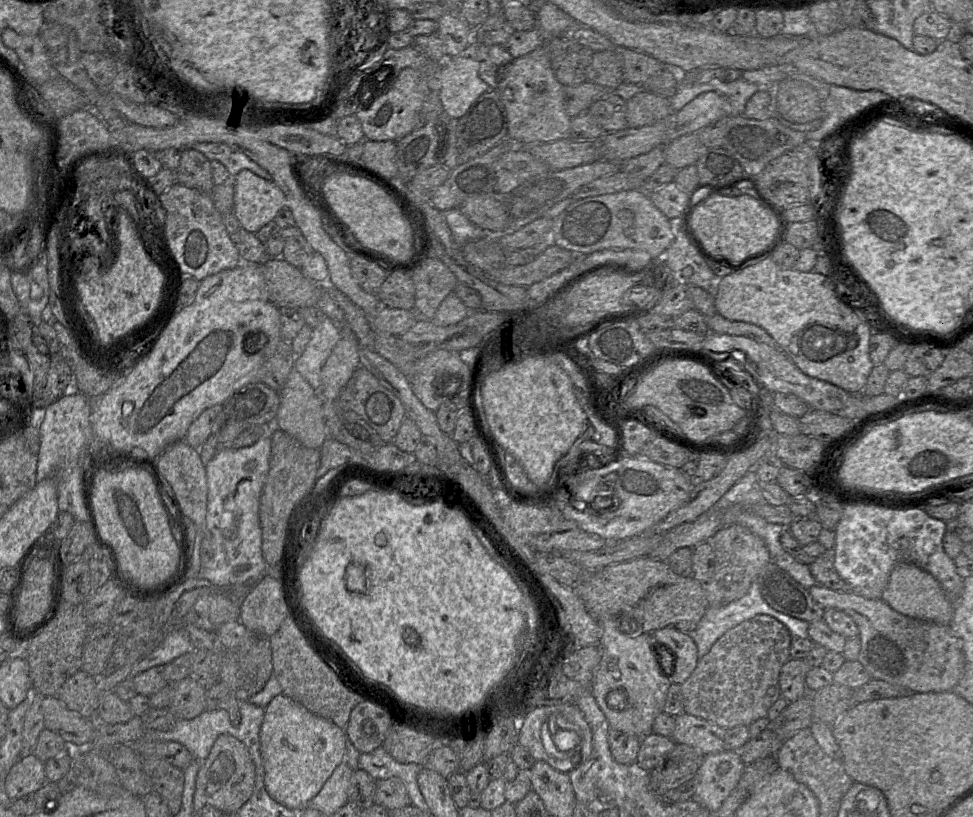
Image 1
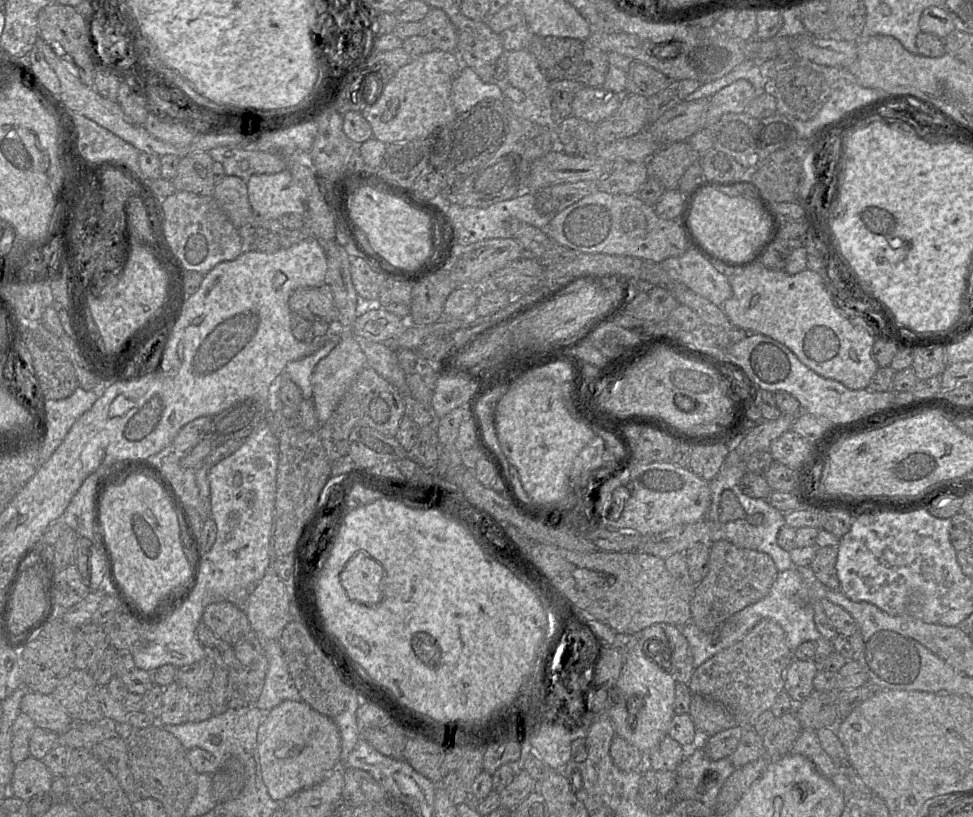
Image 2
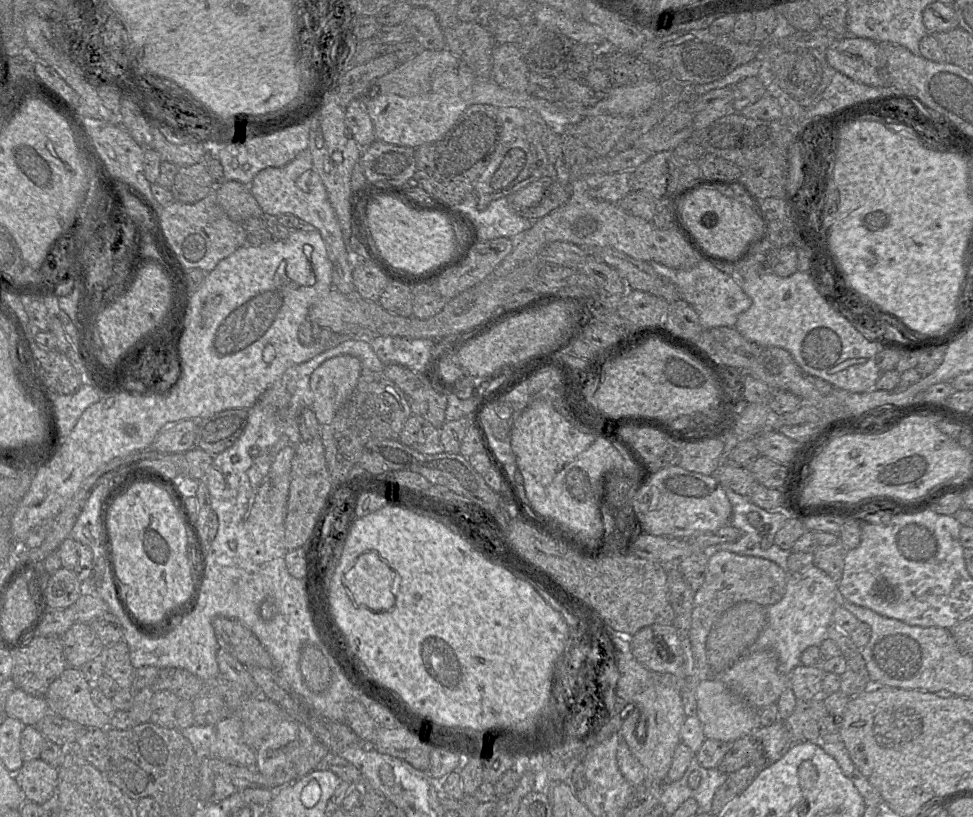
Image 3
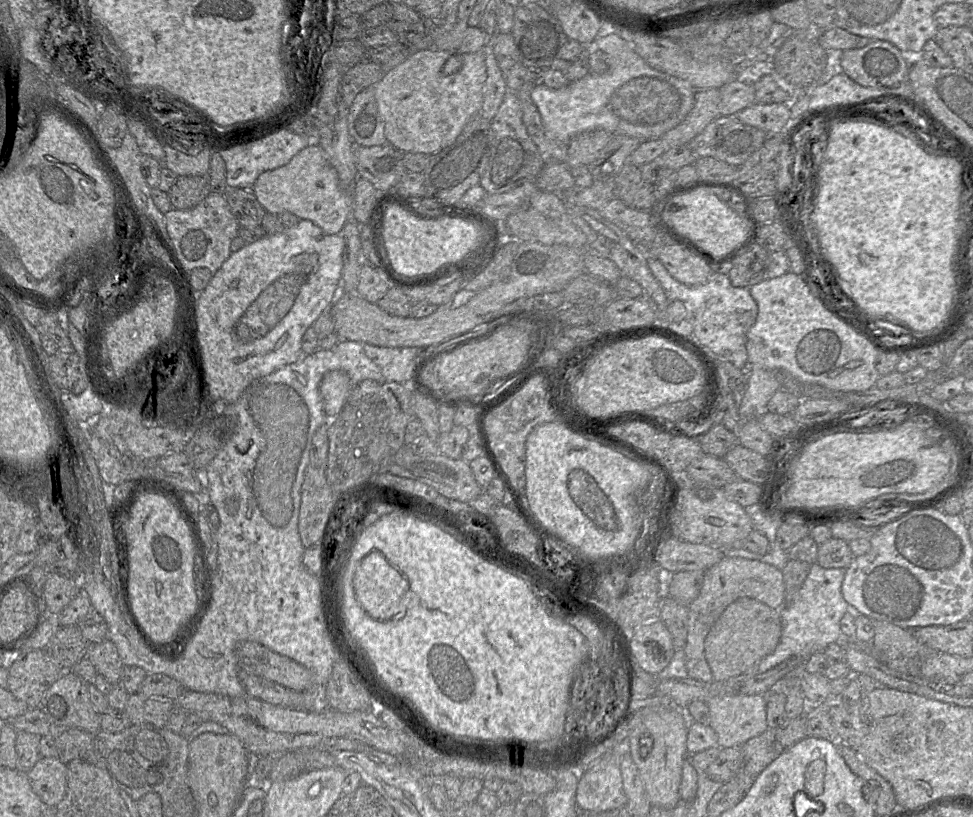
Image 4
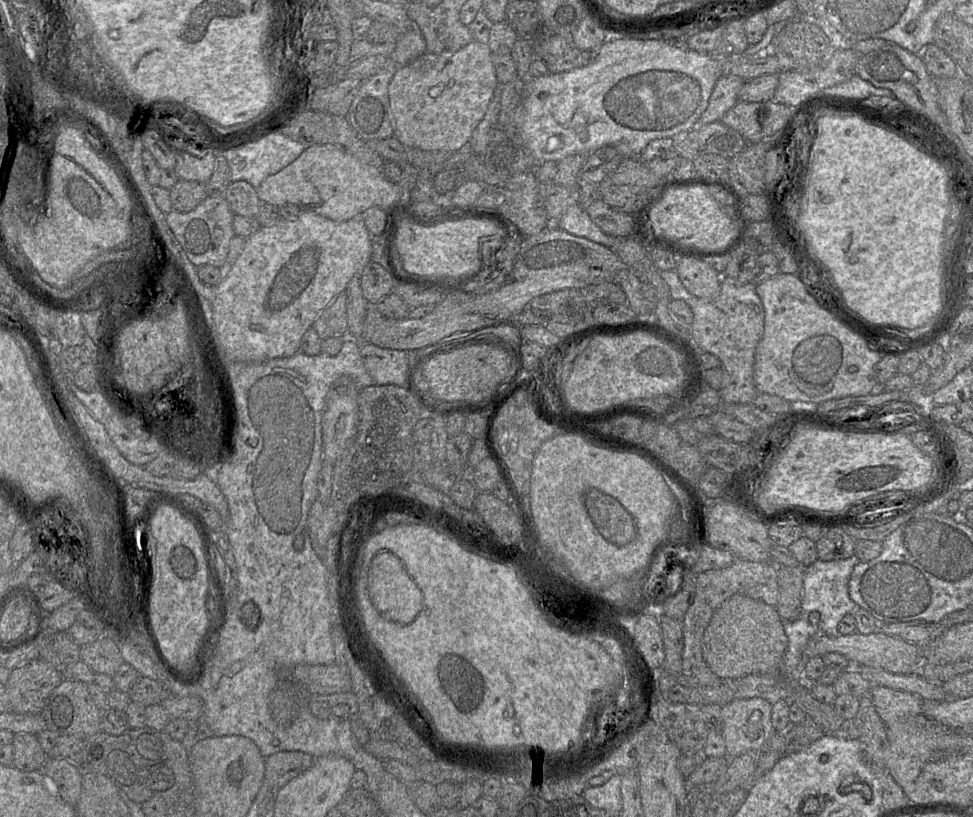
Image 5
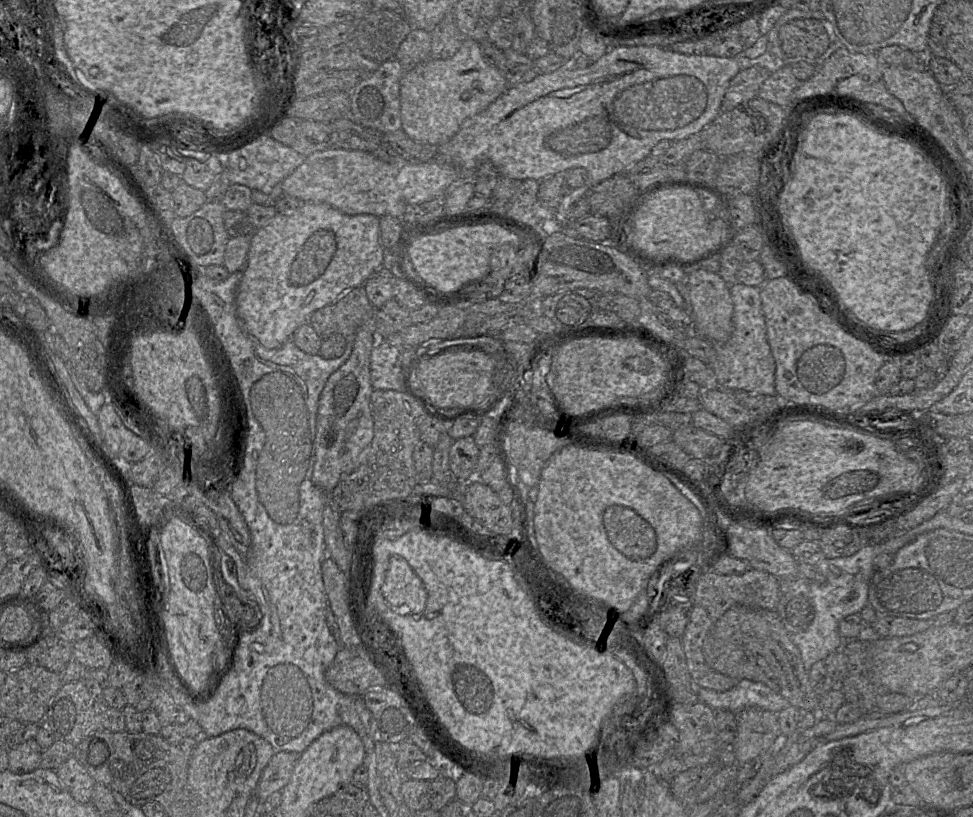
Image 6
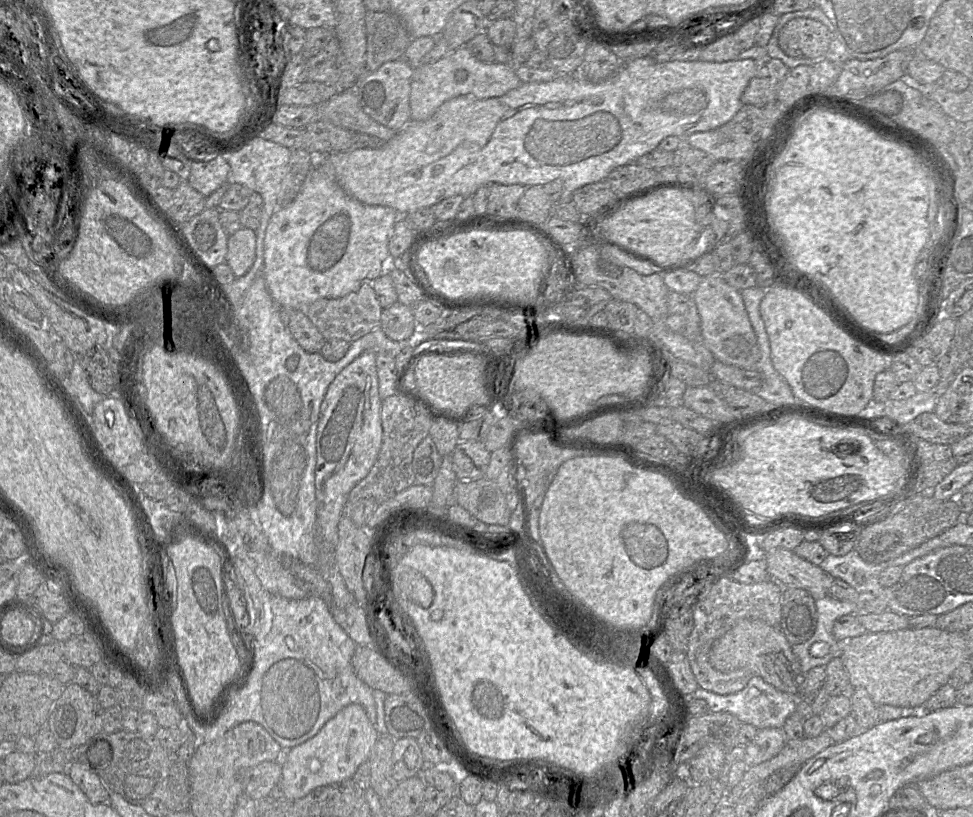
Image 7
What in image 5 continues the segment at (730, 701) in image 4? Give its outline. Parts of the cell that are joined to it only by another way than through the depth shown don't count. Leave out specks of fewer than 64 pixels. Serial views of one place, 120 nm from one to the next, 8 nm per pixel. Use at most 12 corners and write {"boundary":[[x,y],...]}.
{"boundary":[[759,697],[722,707],[727,757],[760,751],[774,732]]}

